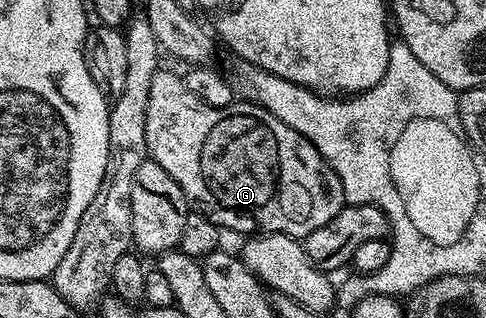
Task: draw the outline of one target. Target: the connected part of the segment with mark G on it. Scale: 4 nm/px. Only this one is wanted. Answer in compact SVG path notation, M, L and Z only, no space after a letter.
M158 71L154 75L154 80L150 83L150 99L146 103L146 147L148 148L148 157L156 161L158 167L162 167L162 171L166 171L166 175L170 175L170 179L174 179L174 183L178 183L178 187L182 187L184 196L199 212L204 214L206 219L210 219L214 224L219 225L221 230L233 229L236 233L244 233L243 235L253 232L253 221L260 228L257 230L261 234L285 233L287 237L303 239L310 236L318 227L330 223L330 219L339 215L346 204L343 185L326 159L319 154L314 144L310 143L310 139L304 138L298 131L294 131L292 127L279 121L273 113L267 113L261 105L257 105L248 99L243 99L244 101L237 100L235 103L221 109L210 107L206 103L202 103L202 99L197 99L195 95L190 95L190 91L186 91L186 83L179 72L177 74L164 72Z

